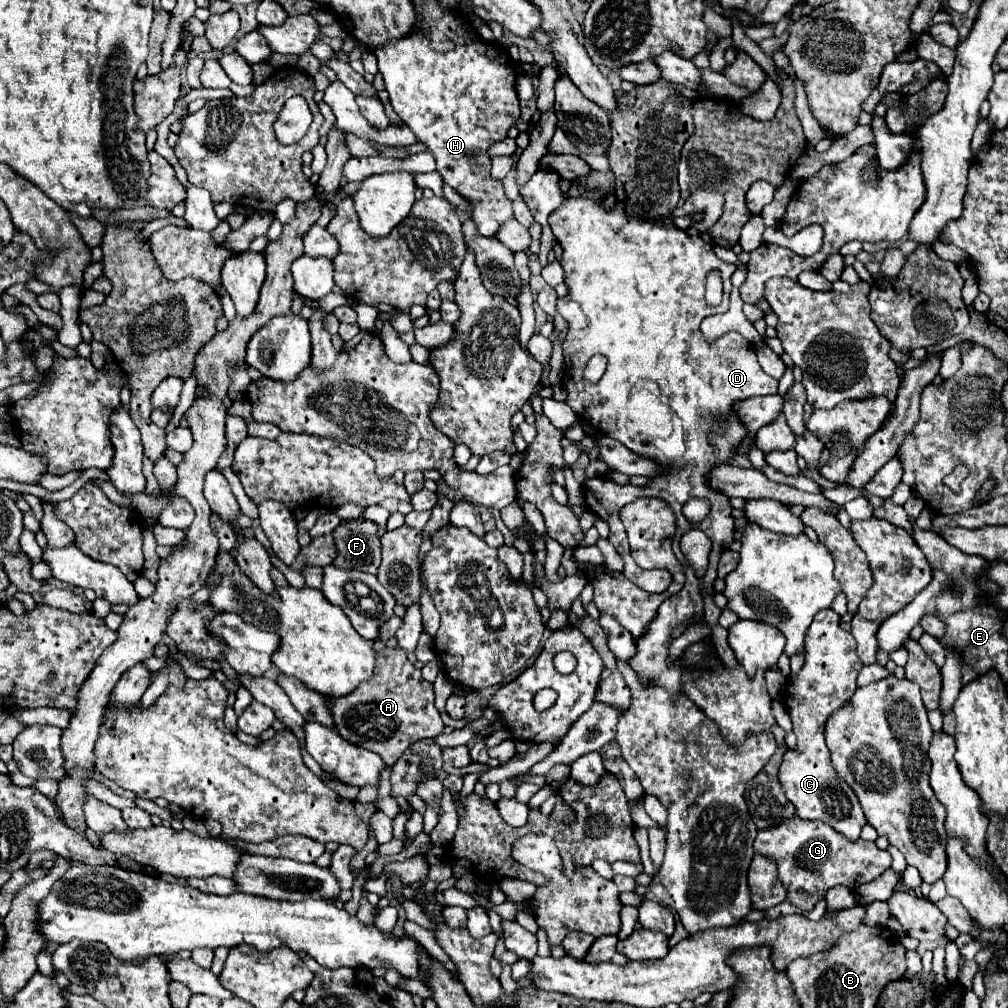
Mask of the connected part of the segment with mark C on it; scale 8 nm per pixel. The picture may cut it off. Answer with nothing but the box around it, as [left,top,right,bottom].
[780,609,866,841]

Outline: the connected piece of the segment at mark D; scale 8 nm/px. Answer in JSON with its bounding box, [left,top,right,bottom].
[550,189,778,697]

